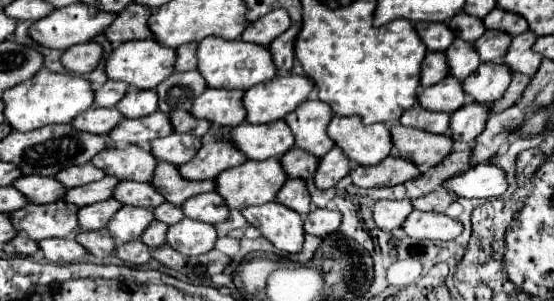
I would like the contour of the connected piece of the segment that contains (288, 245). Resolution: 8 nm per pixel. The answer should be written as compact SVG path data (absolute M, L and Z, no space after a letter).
M277 201L259 205L259 207L245 207L241 215L247 219L249 225L257 227L265 239L269 239L277 249L287 253L301 251L303 245L303 219L299 213L291 211Z

